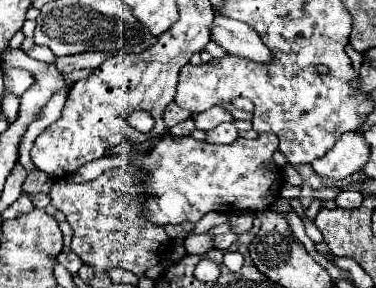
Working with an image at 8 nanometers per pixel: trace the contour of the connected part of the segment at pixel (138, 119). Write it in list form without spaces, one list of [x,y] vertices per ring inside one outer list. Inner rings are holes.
[[[138,109],[138,111],[130,111],[128,113],[128,123],[134,127],[134,129],[138,129],[138,131],[144,131],[144,133],[148,133],[148,131],[152,131],[152,127],[154,127],[154,117],[152,117],[152,113],[150,111],[144,111],[144,109]]]

